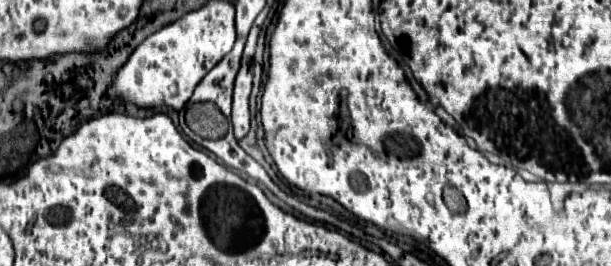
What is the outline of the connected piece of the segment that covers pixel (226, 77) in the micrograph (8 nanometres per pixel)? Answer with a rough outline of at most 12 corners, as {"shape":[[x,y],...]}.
{"shape":[[244,42],[202,78],[190,104],[210,100],[232,112],[234,80]]}

